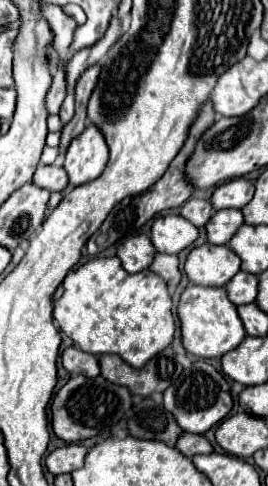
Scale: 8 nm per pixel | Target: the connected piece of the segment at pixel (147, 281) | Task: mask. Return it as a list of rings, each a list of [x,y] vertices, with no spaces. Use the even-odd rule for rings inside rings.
[[[106,257],[70,271],[62,285],[64,295],[54,301],[52,317],[78,349],[90,355],[116,353],[128,365],[140,369],[172,343],[176,331],[172,297],[156,273],[146,269],[130,275],[122,269],[118,257]]]

